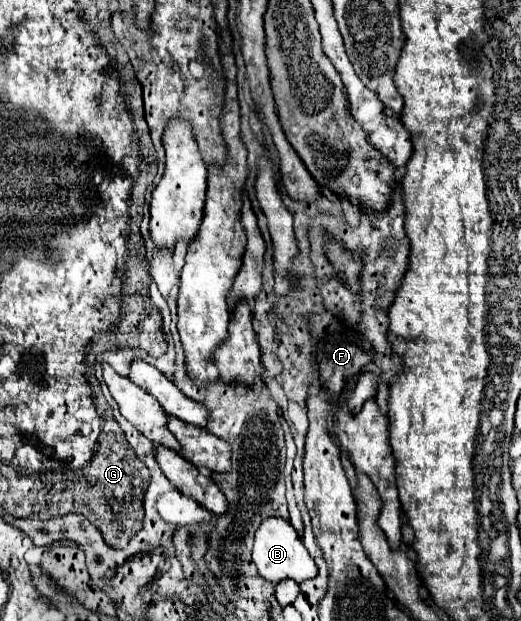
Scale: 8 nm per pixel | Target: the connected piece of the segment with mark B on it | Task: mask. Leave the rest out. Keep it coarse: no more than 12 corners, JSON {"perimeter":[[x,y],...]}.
{"perimeter":[[282,517],[256,529],[252,561],[270,581],[302,583],[314,559]]}

